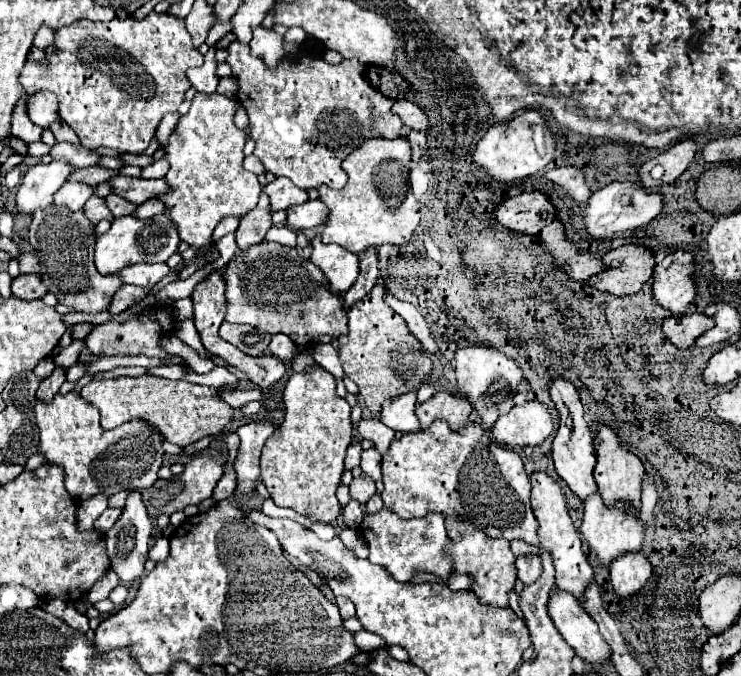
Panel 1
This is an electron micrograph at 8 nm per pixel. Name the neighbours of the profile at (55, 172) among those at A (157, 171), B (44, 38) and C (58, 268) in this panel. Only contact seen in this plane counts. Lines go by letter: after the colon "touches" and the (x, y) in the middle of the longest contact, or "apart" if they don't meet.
A: apart
B: apart
C: touches (42, 208)

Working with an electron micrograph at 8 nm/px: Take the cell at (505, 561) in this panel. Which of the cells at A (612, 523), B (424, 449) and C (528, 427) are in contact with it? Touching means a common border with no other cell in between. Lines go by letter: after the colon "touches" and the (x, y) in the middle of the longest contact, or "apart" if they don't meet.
A: apart
B: touches (468, 522)
C: apart

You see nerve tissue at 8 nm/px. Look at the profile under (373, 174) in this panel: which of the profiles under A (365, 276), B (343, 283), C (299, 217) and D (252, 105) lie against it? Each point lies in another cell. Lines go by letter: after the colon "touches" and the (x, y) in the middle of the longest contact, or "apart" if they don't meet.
A: touches (366, 249)
B: touches (338, 244)
C: touches (327, 209)
D: touches (349, 153)

